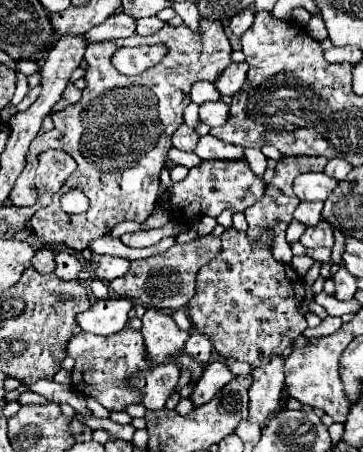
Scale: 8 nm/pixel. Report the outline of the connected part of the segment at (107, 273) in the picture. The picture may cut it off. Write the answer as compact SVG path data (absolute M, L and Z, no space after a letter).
M92 254L90 268L102 282L110 282L116 276L122 276L128 272L130 262L126 258L114 258L114 256L104 256L104 254Z

